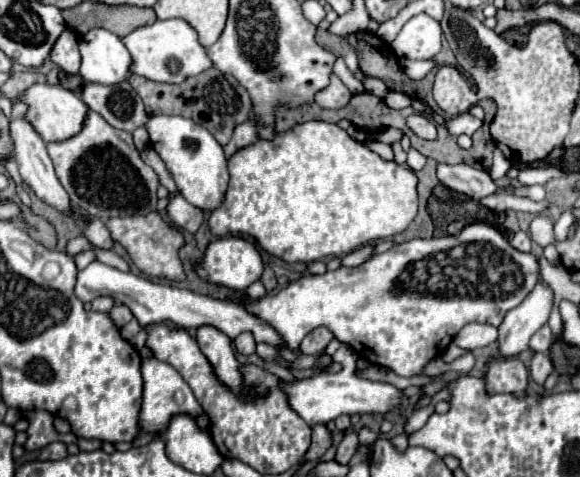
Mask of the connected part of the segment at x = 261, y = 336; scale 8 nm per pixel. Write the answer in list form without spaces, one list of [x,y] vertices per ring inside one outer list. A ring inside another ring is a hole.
[[[101,261],[89,263],[83,269],[83,273],[77,275],[75,295],[83,303],[89,303],[89,301],[93,301],[95,297],[101,297],[101,295],[109,295],[117,303],[127,305],[141,325],[165,323],[165,321],[169,321],[169,323],[173,323],[177,327],[183,327],[183,329],[189,329],[189,327],[197,329],[201,325],[213,325],[231,339],[235,339],[237,335],[249,331],[249,333],[253,333],[257,343],[267,343],[267,345],[273,345],[273,347],[285,347],[283,337],[269,323],[265,323],[257,315],[251,315],[249,311],[245,311],[243,307],[239,307],[235,303],[211,299],[211,297],[193,293],[189,289],[179,289],[179,287],[171,287],[171,285],[153,283],[153,281],[149,281],[145,277],[137,277],[133,273],[123,273],[119,269],[113,269],[113,267],[105,265],[105,263],[101,263]]]

